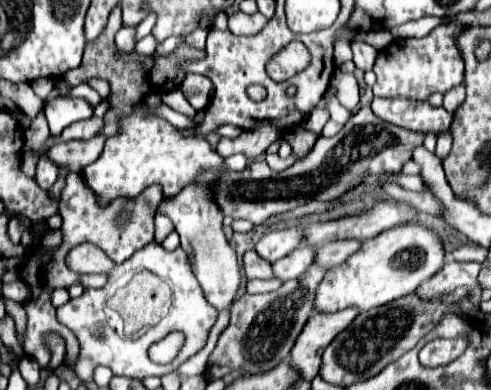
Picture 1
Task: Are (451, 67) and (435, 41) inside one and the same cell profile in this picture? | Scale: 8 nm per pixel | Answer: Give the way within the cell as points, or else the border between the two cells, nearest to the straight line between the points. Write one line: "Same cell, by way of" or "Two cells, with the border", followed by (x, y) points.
Same cell, by way of (434, 56)

